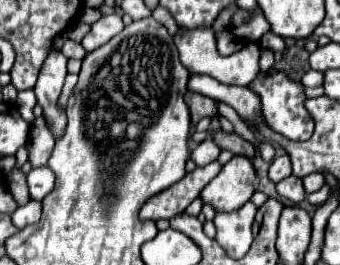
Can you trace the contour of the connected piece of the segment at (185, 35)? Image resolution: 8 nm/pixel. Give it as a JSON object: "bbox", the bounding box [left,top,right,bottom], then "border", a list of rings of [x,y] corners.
{"bbox":[175,29,259,85],"border":[[[181,29],[175,33],[175,45],[179,49],[181,63],[189,69],[189,75],[201,73],[217,79],[225,85],[249,85],[259,73],[259,47],[255,43],[247,43],[235,57],[221,57],[215,47],[215,33],[213,29]]]}

